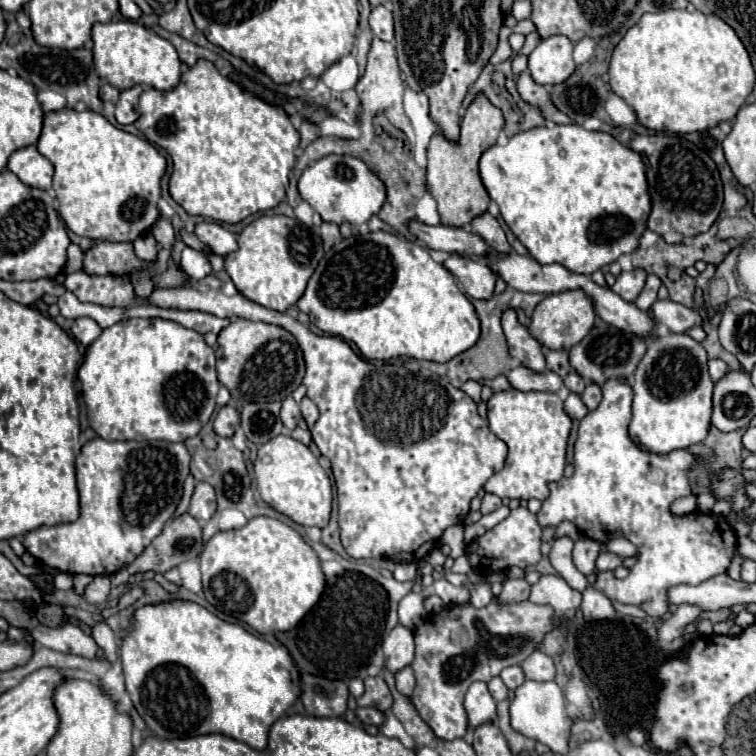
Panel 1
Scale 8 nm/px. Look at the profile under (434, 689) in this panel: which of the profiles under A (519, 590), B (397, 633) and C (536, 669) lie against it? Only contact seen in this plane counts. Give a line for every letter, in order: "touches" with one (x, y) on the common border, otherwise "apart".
A: touches (509, 603)
B: touches (414, 648)
C: touches (526, 657)

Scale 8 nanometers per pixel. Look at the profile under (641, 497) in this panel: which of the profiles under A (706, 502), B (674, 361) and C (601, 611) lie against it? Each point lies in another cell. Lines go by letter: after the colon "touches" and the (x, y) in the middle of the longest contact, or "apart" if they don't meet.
A: touches (703, 512)
B: touches (637, 442)
C: touches (604, 593)

